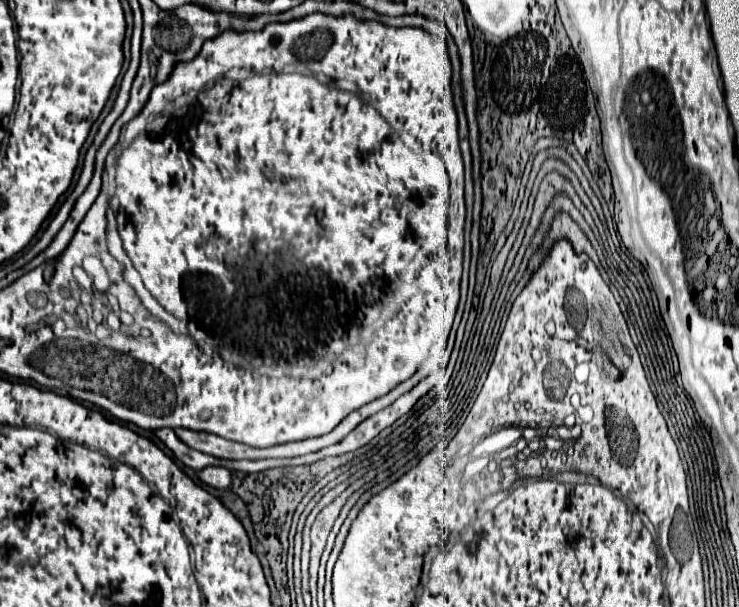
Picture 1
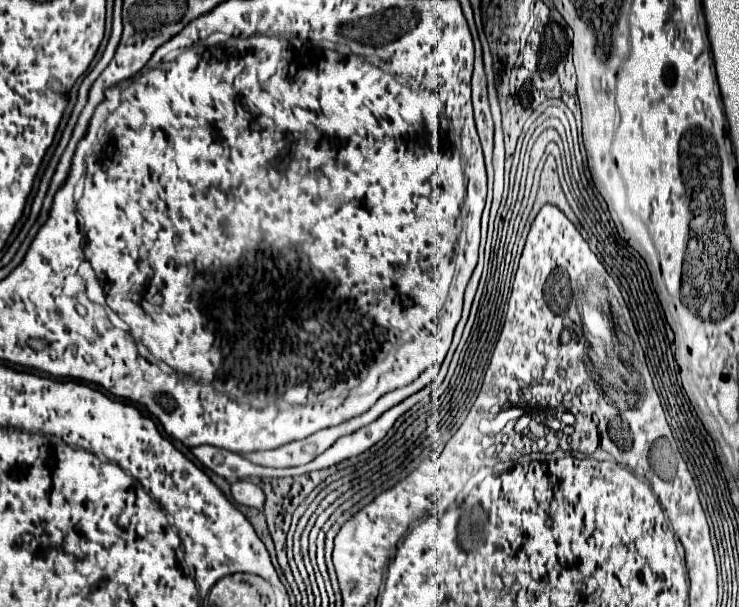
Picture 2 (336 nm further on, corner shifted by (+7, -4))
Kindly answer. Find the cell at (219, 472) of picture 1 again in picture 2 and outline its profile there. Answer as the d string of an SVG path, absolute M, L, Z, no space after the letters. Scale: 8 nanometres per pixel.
M236 481L230 485L230 491L232 491L232 497L236 503L240 505L246 505L246 507L256 507L260 509L262 503L264 503L264 493L258 485L250 483L250 481Z

